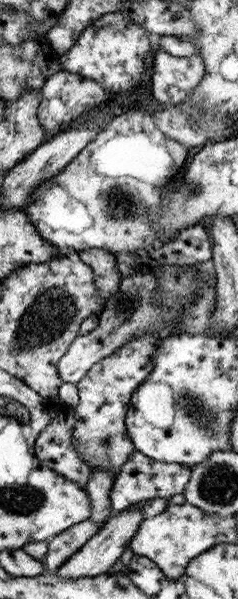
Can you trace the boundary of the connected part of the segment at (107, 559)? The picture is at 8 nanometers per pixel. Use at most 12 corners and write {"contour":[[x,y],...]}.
{"contour":[[138,503],[111,517],[56,571],[108,573],[145,519]]}

